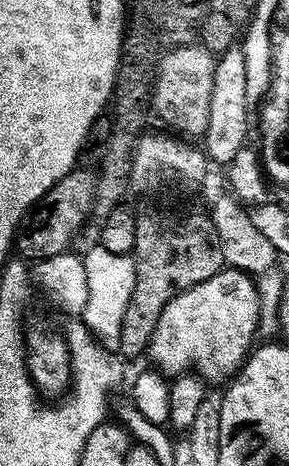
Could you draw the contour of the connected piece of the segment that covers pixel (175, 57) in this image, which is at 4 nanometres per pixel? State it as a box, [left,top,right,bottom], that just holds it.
[149,43,216,137]

